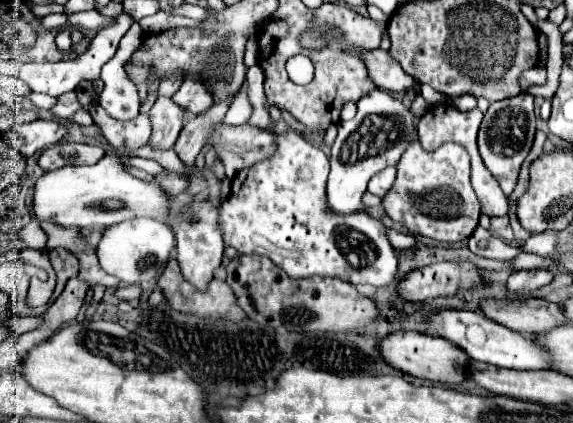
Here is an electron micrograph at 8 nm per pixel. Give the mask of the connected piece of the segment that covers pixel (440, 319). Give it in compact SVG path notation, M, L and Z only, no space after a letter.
M440 309L438 313L428 315L426 319L428 333L442 337L462 351L468 353L470 359L492 363L496 367L510 367L510 369L552 369L548 365L548 357L544 357L542 349L536 349L536 343L526 339L522 333L510 331L508 327L502 327L494 323L492 319L484 317L482 313L466 311L466 309Z

